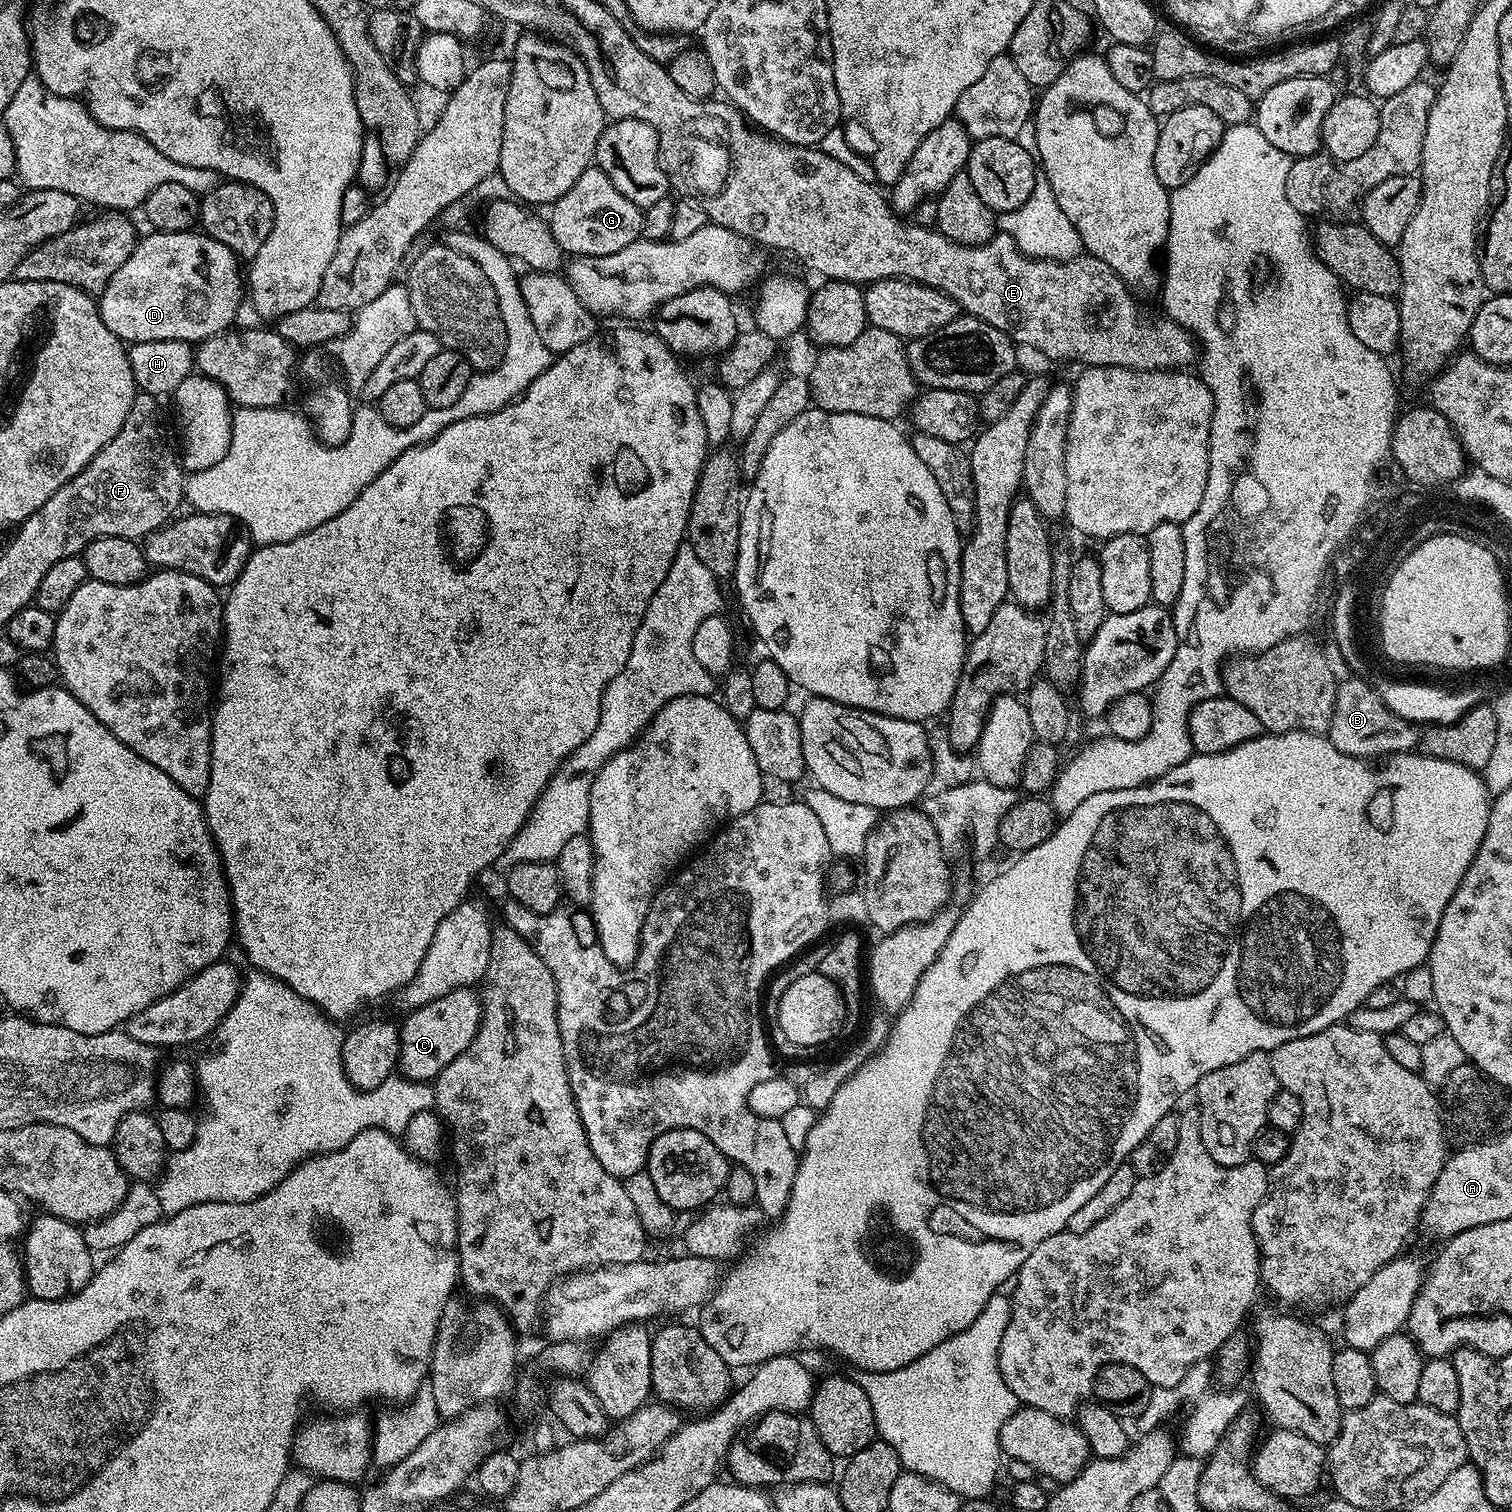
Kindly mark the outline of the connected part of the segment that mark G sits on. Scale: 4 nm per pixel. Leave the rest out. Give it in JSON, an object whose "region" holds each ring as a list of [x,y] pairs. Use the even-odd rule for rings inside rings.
{"region":[[[595,166],[585,170],[582,178],[578,178],[578,182],[574,182],[574,186],[570,186],[570,190],[566,190],[566,194],[551,205],[550,212],[554,242],[558,242],[560,248],[572,258],[614,254],[630,246],[630,242],[641,239],[642,209],[630,202],[630,198],[626,198],[626,194],[610,182],[607,174]]]}

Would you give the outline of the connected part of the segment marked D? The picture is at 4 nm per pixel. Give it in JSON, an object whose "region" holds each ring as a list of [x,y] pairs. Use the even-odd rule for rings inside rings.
{"region":[[[189,230],[186,232],[158,232],[153,231],[152,236],[148,236],[139,241],[133,248],[130,258],[118,266],[116,273],[110,278],[104,291],[99,293],[98,307],[100,309],[100,318],[104,323],[106,330],[113,332],[119,340],[137,344],[138,342],[150,342],[151,340],[187,340],[189,342],[199,342],[208,340],[211,336],[216,336],[219,332],[229,331],[233,327],[232,319],[236,316],[236,311],[240,308],[240,296],[242,300],[242,268],[239,268],[238,257],[236,253],[222,246],[220,242],[205,236],[203,231]]]}

